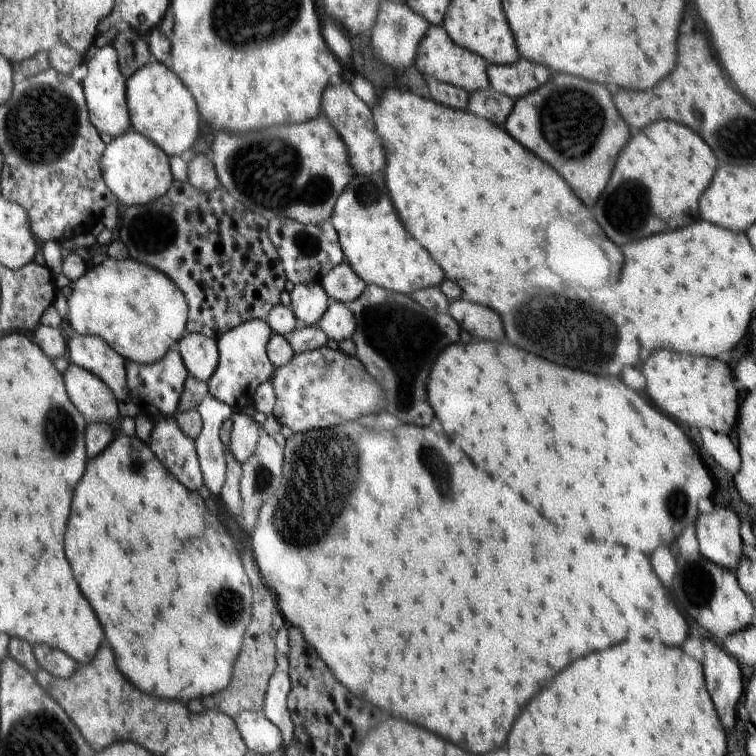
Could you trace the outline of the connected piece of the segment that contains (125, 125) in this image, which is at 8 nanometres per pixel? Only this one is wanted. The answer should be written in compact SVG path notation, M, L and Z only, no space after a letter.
M112 44L94 49L94 55L88 62L88 74L81 84L84 88L84 95L90 122L100 132L100 135L109 134L112 138L125 134L130 128L130 110L126 102L126 82L120 66L118 66L118 54Z

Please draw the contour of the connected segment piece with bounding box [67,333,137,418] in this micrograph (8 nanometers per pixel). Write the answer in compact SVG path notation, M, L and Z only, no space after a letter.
M74 334L67 343L68 357L104 382L120 402L120 415L135 418L136 408L126 394L126 370L122 359L100 336Z

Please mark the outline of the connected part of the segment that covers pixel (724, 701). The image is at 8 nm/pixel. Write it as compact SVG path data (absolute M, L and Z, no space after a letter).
M705 638L702 642L703 658L702 666L704 666L704 678L706 678L706 690L716 706L720 724L726 730L732 730L736 724L737 707L740 697L744 695L744 678L742 676L740 664L724 650L719 647L712 638Z

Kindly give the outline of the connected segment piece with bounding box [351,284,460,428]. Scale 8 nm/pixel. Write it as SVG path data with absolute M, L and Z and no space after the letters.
M368 284L357 300L351 305L356 318L356 332L351 337L354 342L355 357L384 392L384 411L407 424L429 428L434 420L434 410L430 408L427 381L439 355L454 342L460 341L459 323L446 312L425 310L410 295L393 292L376 284Z

